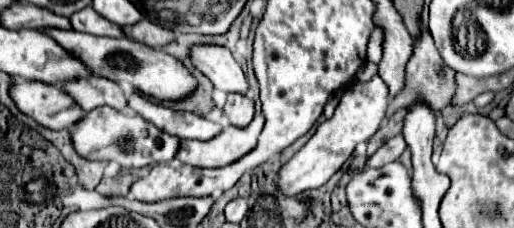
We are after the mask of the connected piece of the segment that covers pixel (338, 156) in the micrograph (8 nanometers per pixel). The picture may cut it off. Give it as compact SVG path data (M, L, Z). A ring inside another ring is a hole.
M373 76L369 82L355 82L349 86L335 110L335 116L319 124L317 132L311 140L281 168L279 174L279 188L287 196L295 196L303 190L323 186L351 156L359 142L367 142L379 128L381 120L385 118L385 110L389 104L387 88L379 76Z

